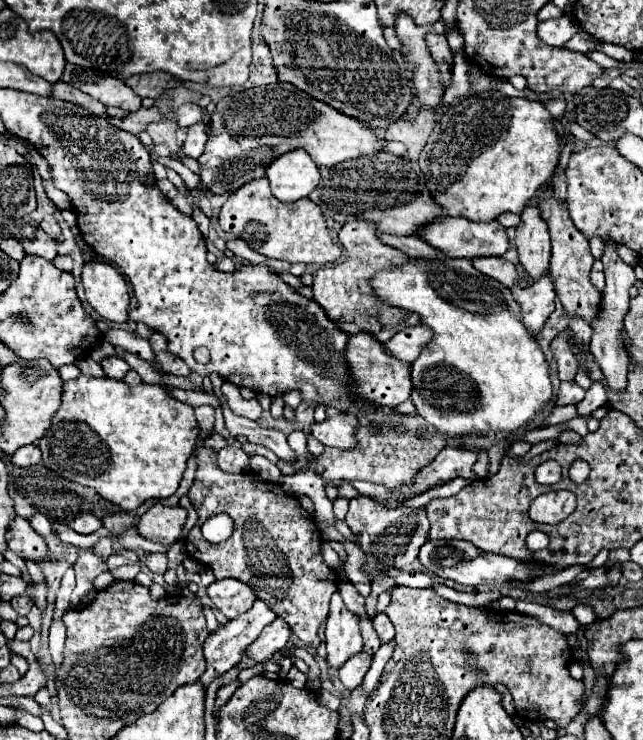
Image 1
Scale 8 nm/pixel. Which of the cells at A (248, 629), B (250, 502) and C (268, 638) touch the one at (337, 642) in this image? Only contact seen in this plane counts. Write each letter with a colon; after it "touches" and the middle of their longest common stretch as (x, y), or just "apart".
A: apart
B: touches (329, 605)
C: apart

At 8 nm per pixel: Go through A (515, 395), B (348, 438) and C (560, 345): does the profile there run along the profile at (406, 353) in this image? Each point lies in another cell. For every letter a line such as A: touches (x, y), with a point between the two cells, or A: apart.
A: touches (428, 342)
B: apart
C: apart

